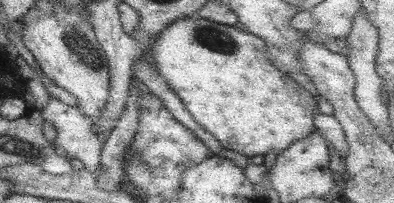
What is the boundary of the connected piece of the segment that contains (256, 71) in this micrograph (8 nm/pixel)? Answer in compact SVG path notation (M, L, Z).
M201 17L181 18L155 37L147 55L155 62L158 73L168 86L181 98L193 119L224 149L237 151L250 160L269 151L279 154L294 141L315 131L314 115L319 112L317 97L275 67L269 59L266 43L252 33Z

